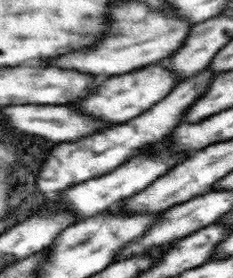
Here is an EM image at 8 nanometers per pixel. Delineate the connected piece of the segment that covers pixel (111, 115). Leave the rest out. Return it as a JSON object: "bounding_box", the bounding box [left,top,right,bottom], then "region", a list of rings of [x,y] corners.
{"bounding_box":[79,62,183,124],"region":[[[163,62],[148,65],[145,69],[133,70],[121,77],[109,79],[95,97],[87,99],[85,103],[79,103],[79,107],[95,117],[103,117],[105,121],[112,124],[127,123],[131,119],[139,117],[141,113],[149,111],[149,107],[157,105],[157,101],[167,97],[169,91],[173,91],[175,85],[179,85],[181,81],[183,81],[181,74],[177,74],[169,64],[165,65]]]}

